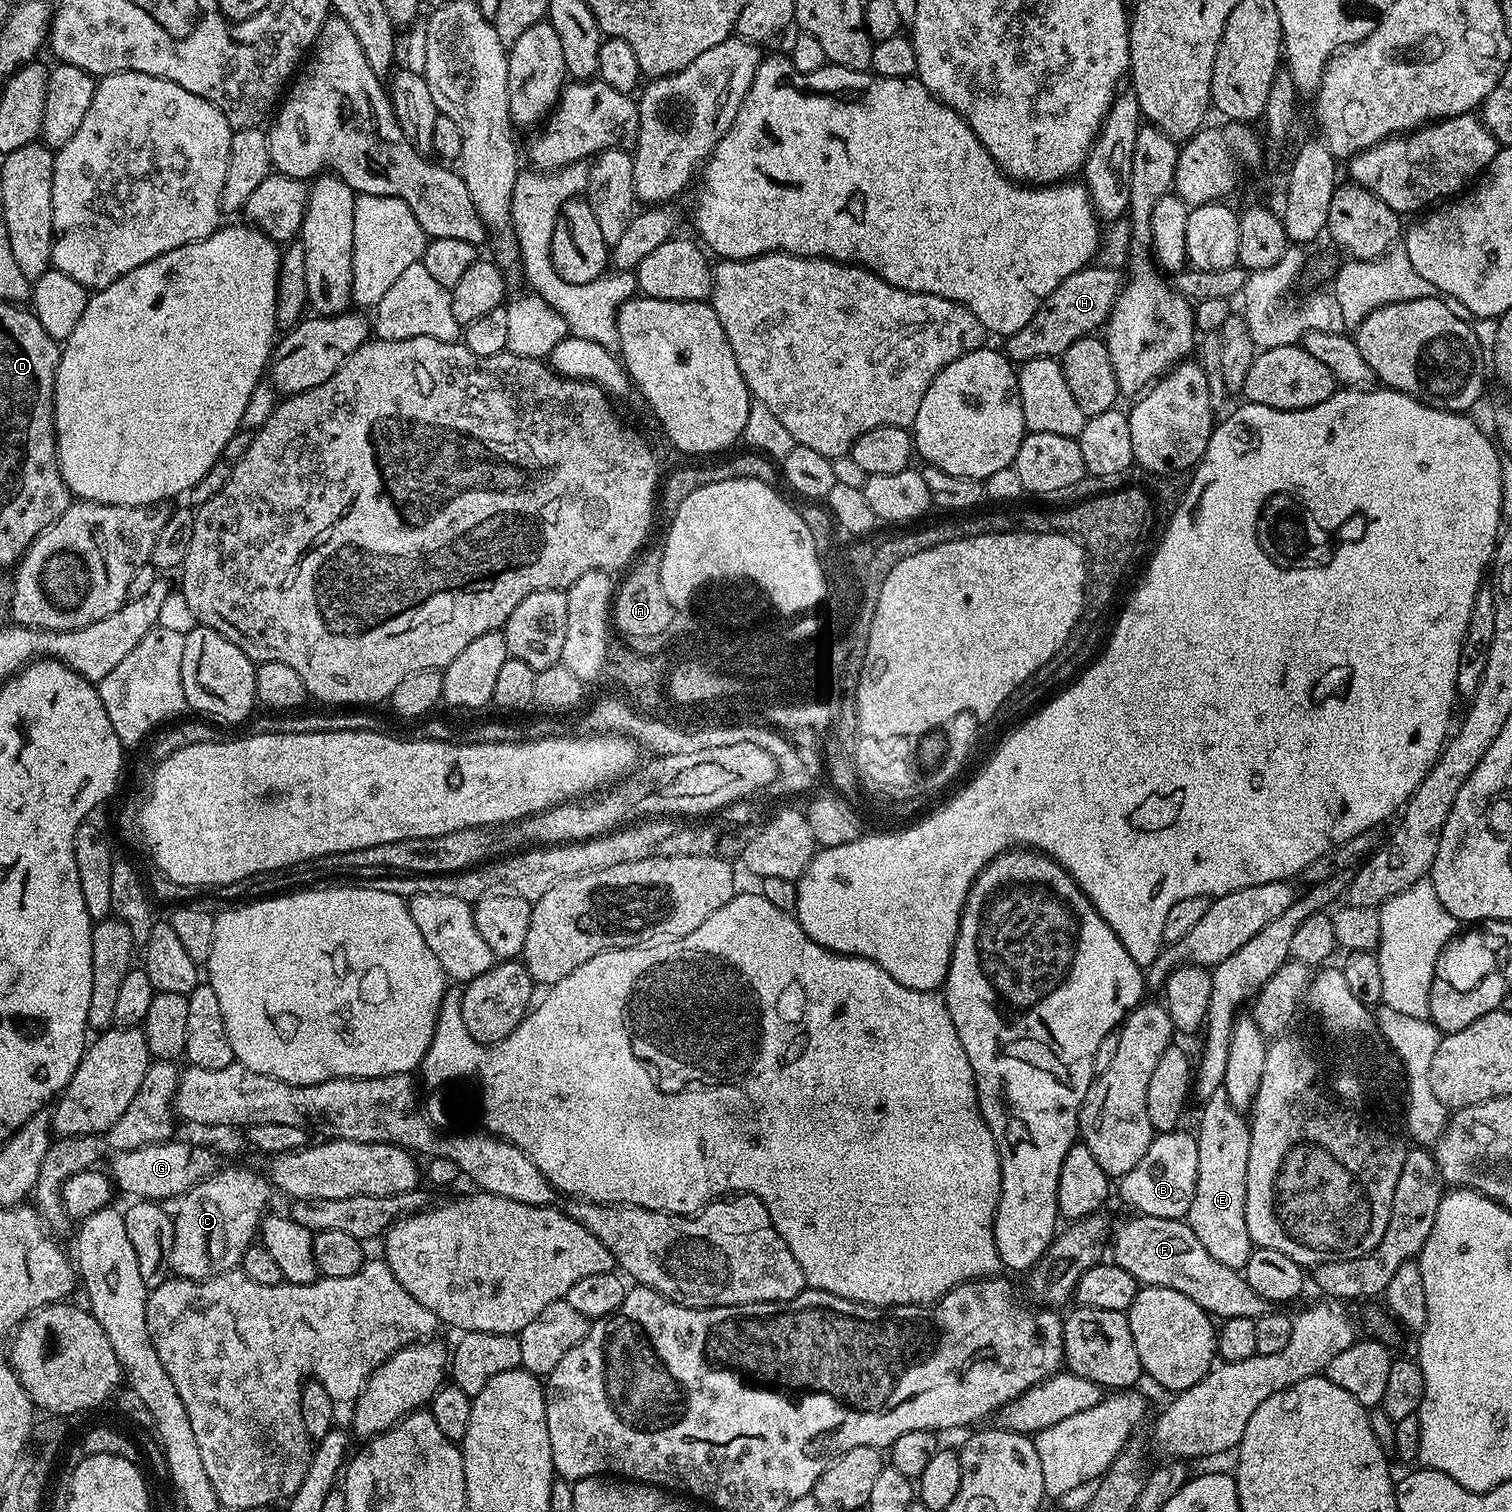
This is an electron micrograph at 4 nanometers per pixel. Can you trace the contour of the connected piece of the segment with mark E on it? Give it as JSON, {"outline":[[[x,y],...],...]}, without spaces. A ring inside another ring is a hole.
{"outline":[[[1224,1087],[1214,1090],[1214,1094],[1210,1094],[1210,1098],[1203,1101],[1201,1108],[1204,1109],[1200,1112],[1200,1132],[1197,1131],[1195,1133],[1195,1138],[1198,1142],[1198,1186],[1194,1194],[1194,1202],[1190,1206],[1186,1217],[1186,1223],[1192,1227],[1194,1234],[1198,1234],[1198,1242],[1202,1242],[1202,1246],[1206,1246],[1210,1258],[1218,1258],[1218,1262],[1222,1262],[1222,1266],[1230,1266],[1237,1270],[1243,1270],[1254,1247],[1252,1239],[1250,1238],[1250,1230],[1246,1230],[1246,1162],[1250,1162],[1250,1134],[1252,1133],[1250,1120],[1241,1109],[1232,1105],[1230,1098],[1226,1098],[1226,1090]]]}

